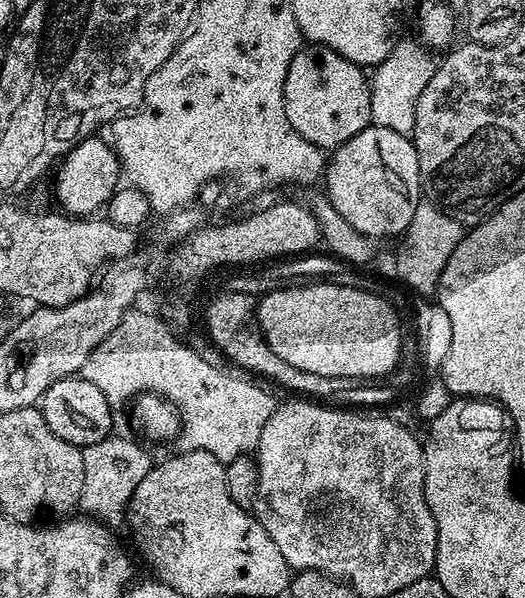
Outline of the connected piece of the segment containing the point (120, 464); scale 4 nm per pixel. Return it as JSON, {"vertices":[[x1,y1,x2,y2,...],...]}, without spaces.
{"vertices":[[107,436,99,443,91,443,81,449,83,491,79,506,80,512,113,527,117,527,120,521,122,524,123,514,128,510,129,501,135,495,135,487,143,483,147,471,151,471,155,464,154,458,149,458,148,451,144,449,146,448,144,444,117,436]]}

